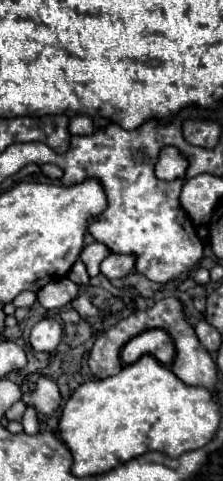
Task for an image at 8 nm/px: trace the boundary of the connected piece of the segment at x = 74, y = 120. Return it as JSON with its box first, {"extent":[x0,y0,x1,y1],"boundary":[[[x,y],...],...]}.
{"extent":[69,115,95,135],"boundary":[[[77,115],[69,119],[69,131],[71,135],[91,135],[95,131],[91,117],[87,115]]]}

